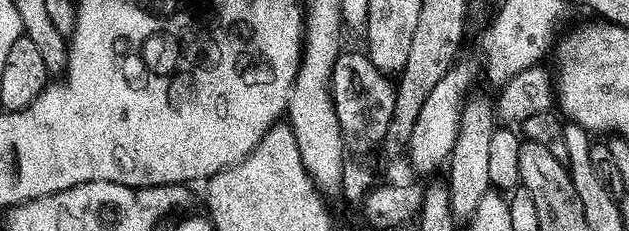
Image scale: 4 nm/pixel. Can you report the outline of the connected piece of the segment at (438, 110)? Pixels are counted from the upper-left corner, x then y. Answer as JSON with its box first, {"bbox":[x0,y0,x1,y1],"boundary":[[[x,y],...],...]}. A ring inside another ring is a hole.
{"bbox":[407,63,472,173],"boundary":[[[457,63],[432,88],[422,110],[419,111],[415,127],[412,128],[407,150],[407,160],[409,159],[409,165],[415,172],[433,173],[440,165],[442,168],[448,162],[449,156],[453,154],[455,139],[459,135],[461,109],[470,96],[469,84],[472,81],[472,71],[467,66]]]}

